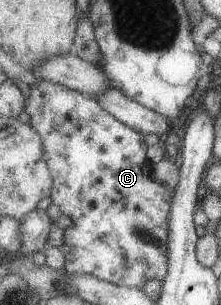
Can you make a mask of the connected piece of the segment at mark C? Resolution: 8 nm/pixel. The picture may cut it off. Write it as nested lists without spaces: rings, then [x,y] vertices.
[[[38,79],[35,85],[30,86],[31,91],[26,100],[25,111],[30,115],[29,125],[40,135],[43,144],[46,164],[53,178],[53,187],[51,188],[51,198],[53,204],[56,204],[60,210],[72,219],[73,224],[64,230],[65,239],[63,245],[59,248],[65,256],[64,270],[68,275],[92,275],[100,280],[114,283],[123,287],[143,286],[150,280],[156,279],[162,281],[168,272],[169,265],[169,214],[175,189],[171,189],[161,182],[158,182],[152,176],[148,175],[149,163],[146,158],[147,146],[144,143],[144,135],[127,124],[120,122],[115,116],[112,116],[107,110],[104,110],[100,103],[80,91],[68,88],[67,86],[46,80]]]

